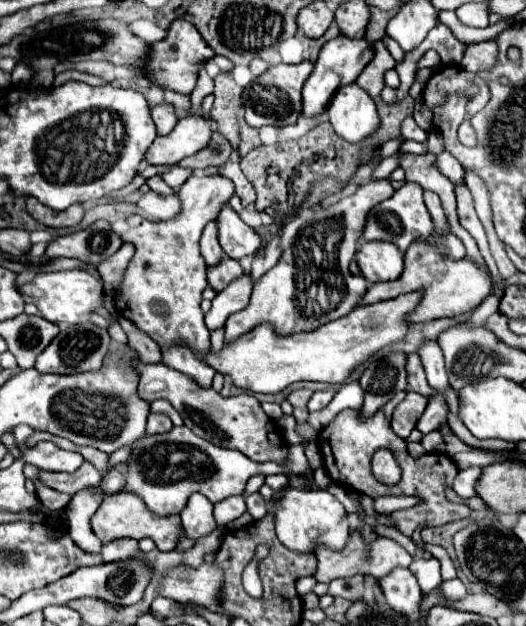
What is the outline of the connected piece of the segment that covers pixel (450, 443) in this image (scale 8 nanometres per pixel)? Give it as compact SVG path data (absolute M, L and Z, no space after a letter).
M447 424L441 426L439 430L441 430L441 434L443 434L445 442L447 442L447 454L449 454L449 456L455 456L457 452L467 452L467 450L469 450L469 446L463 444L463 442L451 432L451 428L449 428Z

